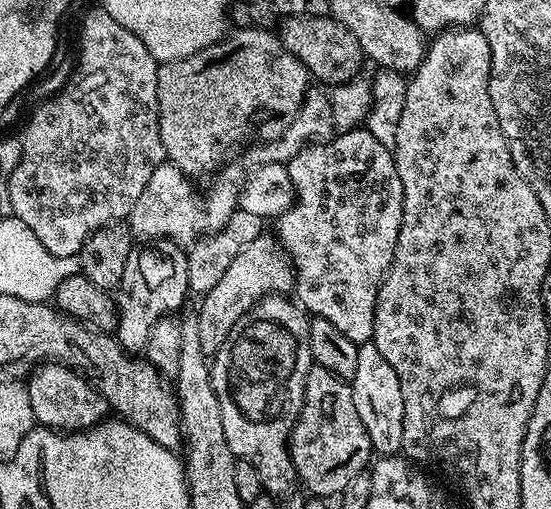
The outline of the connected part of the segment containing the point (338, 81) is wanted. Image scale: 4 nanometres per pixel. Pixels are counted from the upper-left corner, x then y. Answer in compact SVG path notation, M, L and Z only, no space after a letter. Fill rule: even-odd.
M309 16L284 17L277 30L277 37L283 41L283 46L293 56L297 56L305 64L308 75L312 79L320 78L328 82L331 88L339 88L355 80L359 69L365 64L361 45L345 25L336 18L310 18ZM283 22L283 27L282 26ZM280 29L280 30L279 30Z

